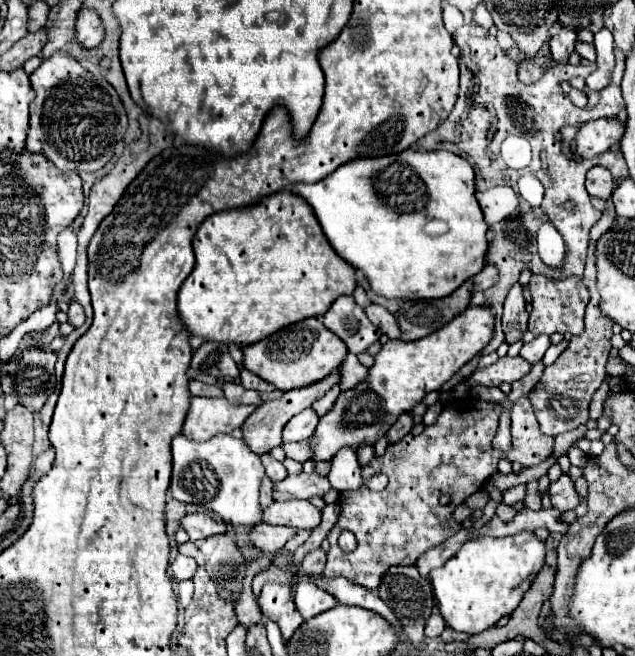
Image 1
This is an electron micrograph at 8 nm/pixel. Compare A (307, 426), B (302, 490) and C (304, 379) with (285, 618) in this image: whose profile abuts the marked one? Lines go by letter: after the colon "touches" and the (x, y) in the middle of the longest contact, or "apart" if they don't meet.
A: apart
B: apart
C: apart

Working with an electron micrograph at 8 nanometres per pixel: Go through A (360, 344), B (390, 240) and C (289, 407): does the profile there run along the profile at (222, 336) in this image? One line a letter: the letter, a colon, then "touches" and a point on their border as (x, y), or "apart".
A: touches (334, 300)
B: touches (321, 228)
C: apart

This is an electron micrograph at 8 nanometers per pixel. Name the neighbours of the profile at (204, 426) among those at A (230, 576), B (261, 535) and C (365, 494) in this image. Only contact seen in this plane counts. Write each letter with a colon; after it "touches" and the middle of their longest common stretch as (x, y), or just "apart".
A: apart
B: apart
C: apart

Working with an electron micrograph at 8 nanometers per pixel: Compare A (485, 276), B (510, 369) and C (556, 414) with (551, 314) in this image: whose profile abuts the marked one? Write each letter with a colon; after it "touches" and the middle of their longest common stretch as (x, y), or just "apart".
A: apart
B: apart
C: touches (586, 307)

